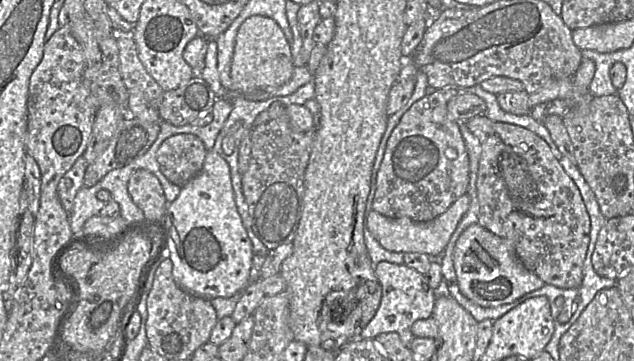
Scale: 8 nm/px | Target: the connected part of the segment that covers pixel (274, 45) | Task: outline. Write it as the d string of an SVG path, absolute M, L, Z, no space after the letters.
M252 16L246 19L238 29L230 66L230 93L250 94L267 87L279 87L287 83L293 74L291 45L280 26L271 18Z

